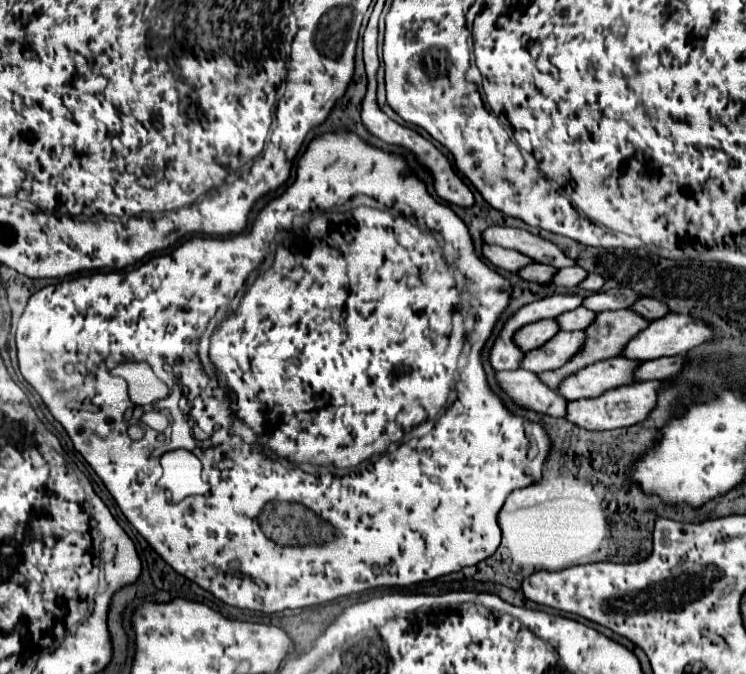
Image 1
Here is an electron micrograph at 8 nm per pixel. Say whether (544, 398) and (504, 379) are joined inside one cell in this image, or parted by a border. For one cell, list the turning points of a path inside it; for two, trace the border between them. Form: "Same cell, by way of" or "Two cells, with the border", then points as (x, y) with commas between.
Same cell, by way of (527, 382)

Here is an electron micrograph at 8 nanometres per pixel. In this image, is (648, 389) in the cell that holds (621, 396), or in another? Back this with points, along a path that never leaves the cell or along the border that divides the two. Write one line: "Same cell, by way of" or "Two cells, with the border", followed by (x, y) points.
Same cell, by way of (635, 393)

